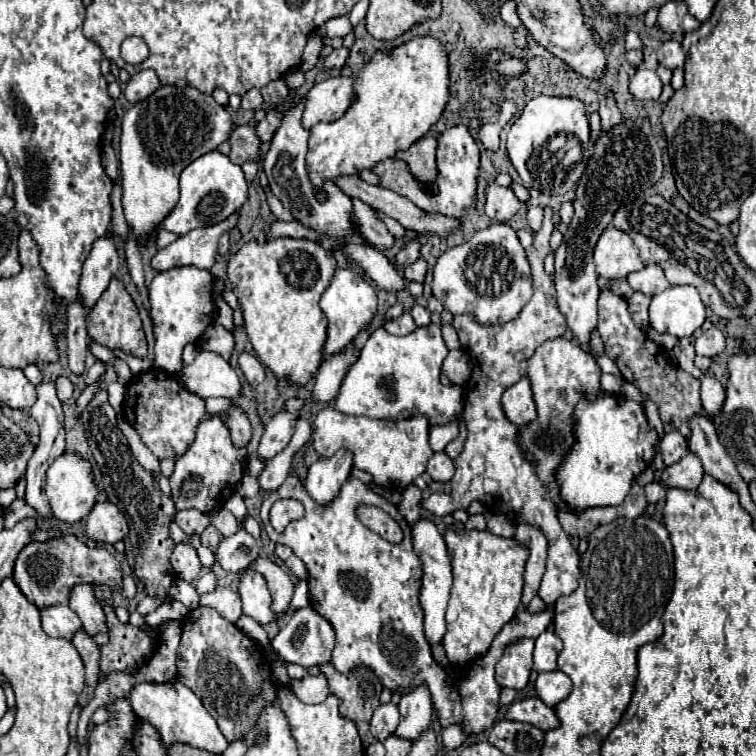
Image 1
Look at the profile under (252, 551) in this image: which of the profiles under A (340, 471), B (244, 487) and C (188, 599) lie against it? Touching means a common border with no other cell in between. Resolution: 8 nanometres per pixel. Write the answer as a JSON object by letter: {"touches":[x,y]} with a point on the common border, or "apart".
{"A":"apart","B":"apart","C":"apart"}

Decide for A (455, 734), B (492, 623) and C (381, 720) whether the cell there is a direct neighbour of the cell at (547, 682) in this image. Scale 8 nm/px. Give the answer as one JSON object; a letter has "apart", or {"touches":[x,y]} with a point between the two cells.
{"A":"apart","B":"apart","C":"apart"}

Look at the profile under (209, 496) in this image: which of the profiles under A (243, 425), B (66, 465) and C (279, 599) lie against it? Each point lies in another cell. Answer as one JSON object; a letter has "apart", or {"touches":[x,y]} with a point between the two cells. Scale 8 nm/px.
{"A":{"touches":[231,439]},"B":"apart","C":"apart"}

